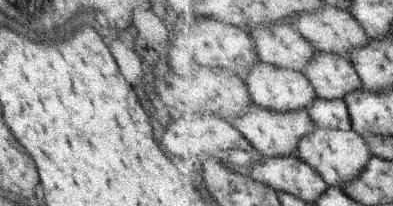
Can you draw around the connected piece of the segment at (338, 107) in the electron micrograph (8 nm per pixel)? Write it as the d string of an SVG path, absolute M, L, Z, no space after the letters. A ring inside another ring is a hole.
M318 97L311 106L308 106L308 110L319 126L353 130L353 118L349 104L344 98L328 100L327 98Z

